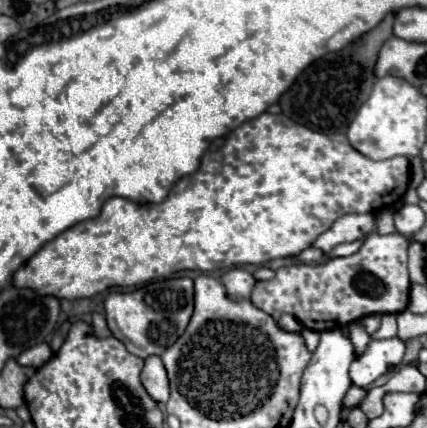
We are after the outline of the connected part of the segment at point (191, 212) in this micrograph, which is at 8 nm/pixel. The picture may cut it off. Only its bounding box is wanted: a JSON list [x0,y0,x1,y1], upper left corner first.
[16,112,410,298]

